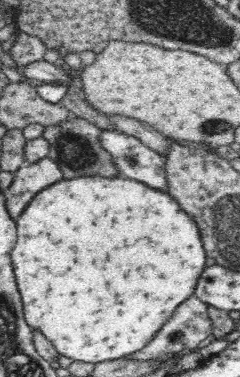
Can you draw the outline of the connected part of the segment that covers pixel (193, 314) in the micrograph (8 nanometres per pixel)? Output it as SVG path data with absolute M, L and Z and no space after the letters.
M189 297L179 305L153 341L129 359L157 359L161 355L199 348L199 344L213 334L213 327L208 304L197 297Z

